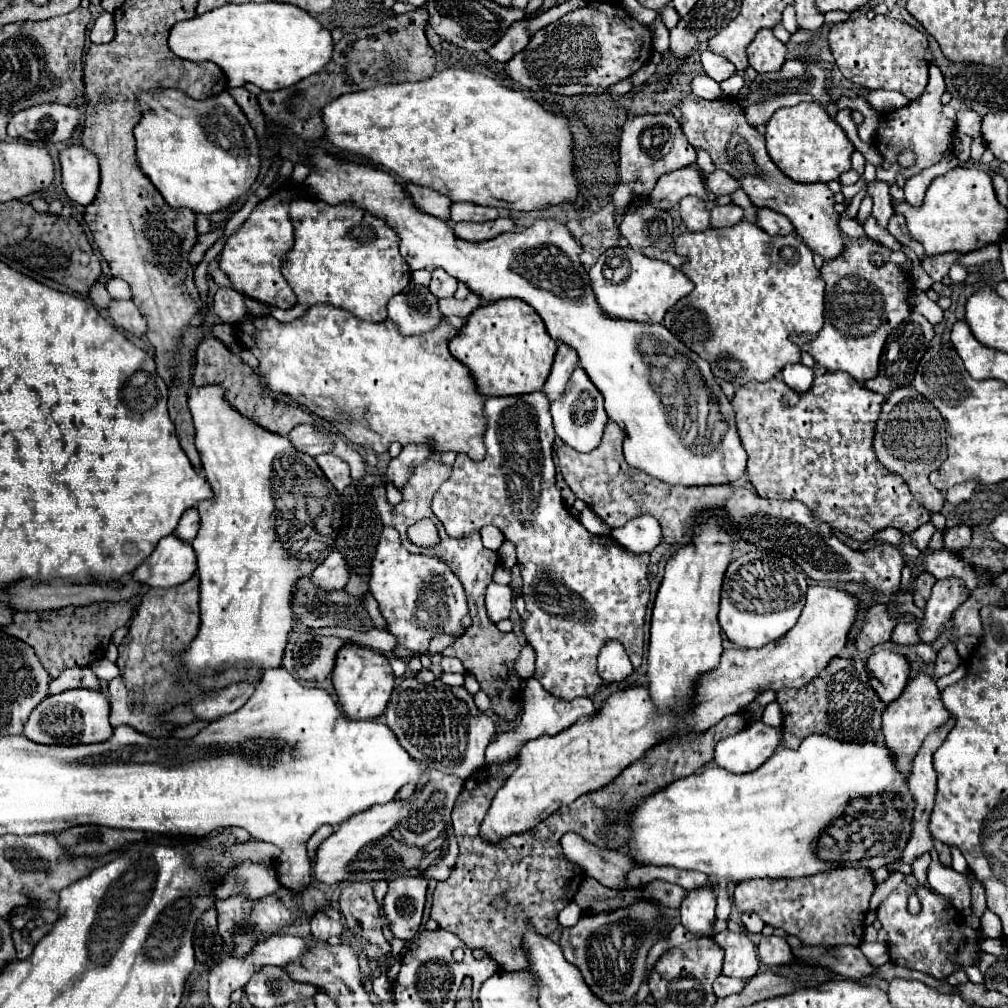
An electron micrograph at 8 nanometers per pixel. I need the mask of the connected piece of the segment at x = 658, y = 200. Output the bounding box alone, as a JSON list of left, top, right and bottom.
[649,166,707,210]

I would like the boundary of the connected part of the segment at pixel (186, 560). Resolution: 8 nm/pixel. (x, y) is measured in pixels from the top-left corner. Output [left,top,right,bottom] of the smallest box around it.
[131,534,197,588]

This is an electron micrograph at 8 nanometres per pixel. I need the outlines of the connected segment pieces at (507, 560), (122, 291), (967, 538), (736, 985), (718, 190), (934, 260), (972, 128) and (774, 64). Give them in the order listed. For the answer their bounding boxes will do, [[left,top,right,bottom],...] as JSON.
[[497,540,517,568],[105,278,131,300],[945,524,971,550],[713,976,745,998],[707,170,739,196],[921,254,959,282],[957,110,981,138],[747,30,785,72]]

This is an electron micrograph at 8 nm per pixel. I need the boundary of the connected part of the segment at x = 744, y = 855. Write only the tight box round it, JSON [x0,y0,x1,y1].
[631,734,911,920]

